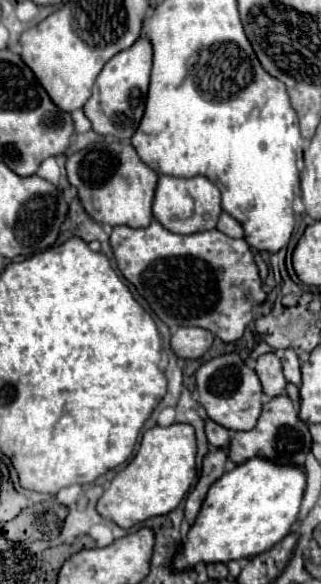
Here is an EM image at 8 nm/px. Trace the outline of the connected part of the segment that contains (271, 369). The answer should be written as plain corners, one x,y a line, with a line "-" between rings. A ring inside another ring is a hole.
269,352
269,354
263,354
257,358
257,366
255,366
255,372
263,384
263,392
265,396
269,398
275,398
275,396
281,396
285,394
285,376
281,372
281,362
279,362
279,356

